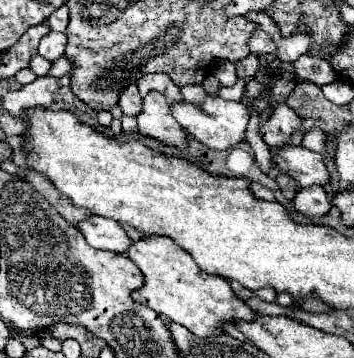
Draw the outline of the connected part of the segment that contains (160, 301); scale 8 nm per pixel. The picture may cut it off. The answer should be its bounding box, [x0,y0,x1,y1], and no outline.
[128,235,256,339]

